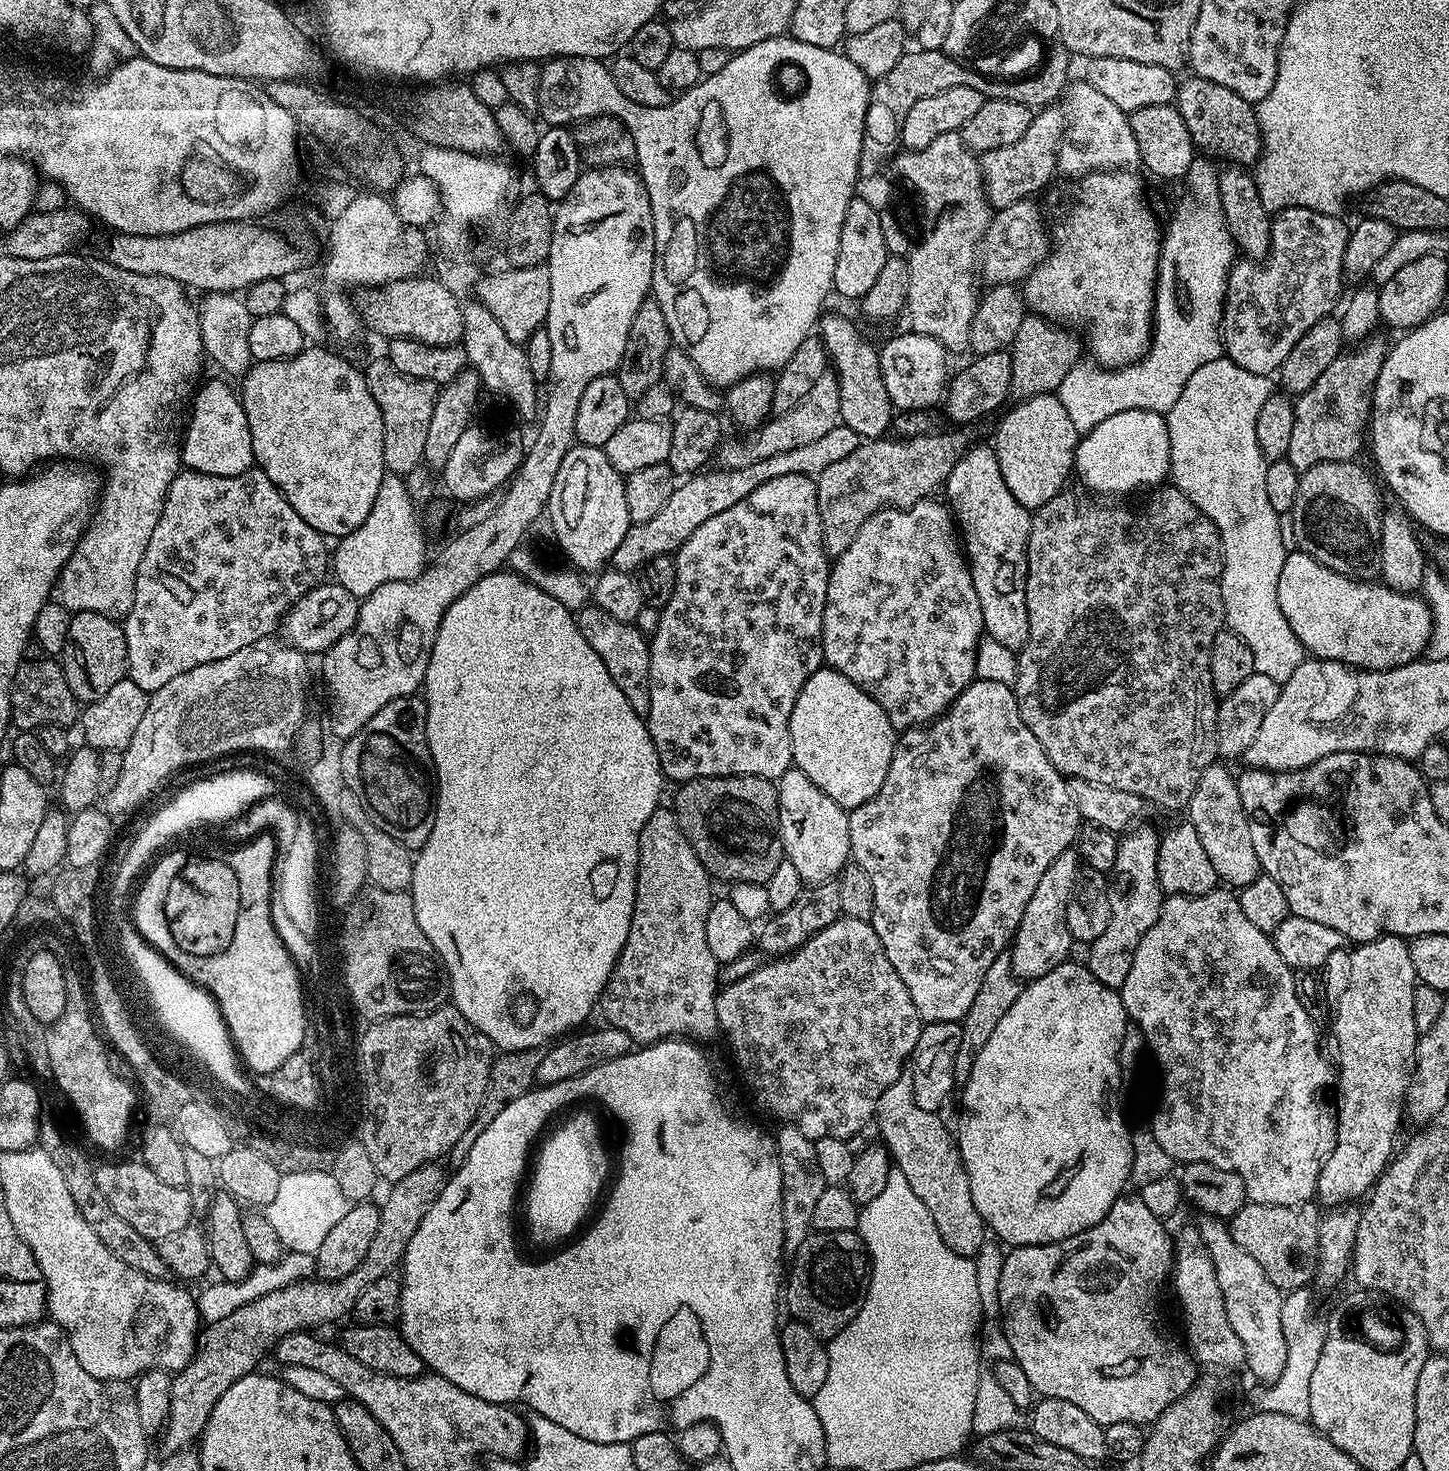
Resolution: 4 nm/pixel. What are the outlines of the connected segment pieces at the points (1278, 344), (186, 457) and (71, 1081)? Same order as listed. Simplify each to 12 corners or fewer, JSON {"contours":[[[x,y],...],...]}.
{"contours":[[[1309,208],[1272,216],[1262,262],[1233,263],[1222,352],[1279,373],[1332,316],[1350,231]],[[197,387],[182,432],[185,469],[237,476],[253,467],[237,389]],[[69,972],[46,1028],[50,1076],[100,1148],[120,1148],[138,1096],[88,1028]]]}

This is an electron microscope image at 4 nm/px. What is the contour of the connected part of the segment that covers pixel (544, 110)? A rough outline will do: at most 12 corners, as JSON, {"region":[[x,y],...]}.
{"region":[[791,38],[630,102],[541,67],[622,121],[673,345],[727,390],[813,335],[870,81]]}

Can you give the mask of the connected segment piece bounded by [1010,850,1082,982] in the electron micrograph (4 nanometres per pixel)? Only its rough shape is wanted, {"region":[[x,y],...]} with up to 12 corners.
{"region":[[1082,860],[1046,866],[1010,945],[1027,982],[1071,957],[1066,906]]}

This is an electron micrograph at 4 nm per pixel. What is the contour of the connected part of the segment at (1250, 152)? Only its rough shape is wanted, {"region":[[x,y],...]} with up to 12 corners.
{"region":[[1195,74],[1174,103],[1197,149],[1255,165],[1253,104]]}

